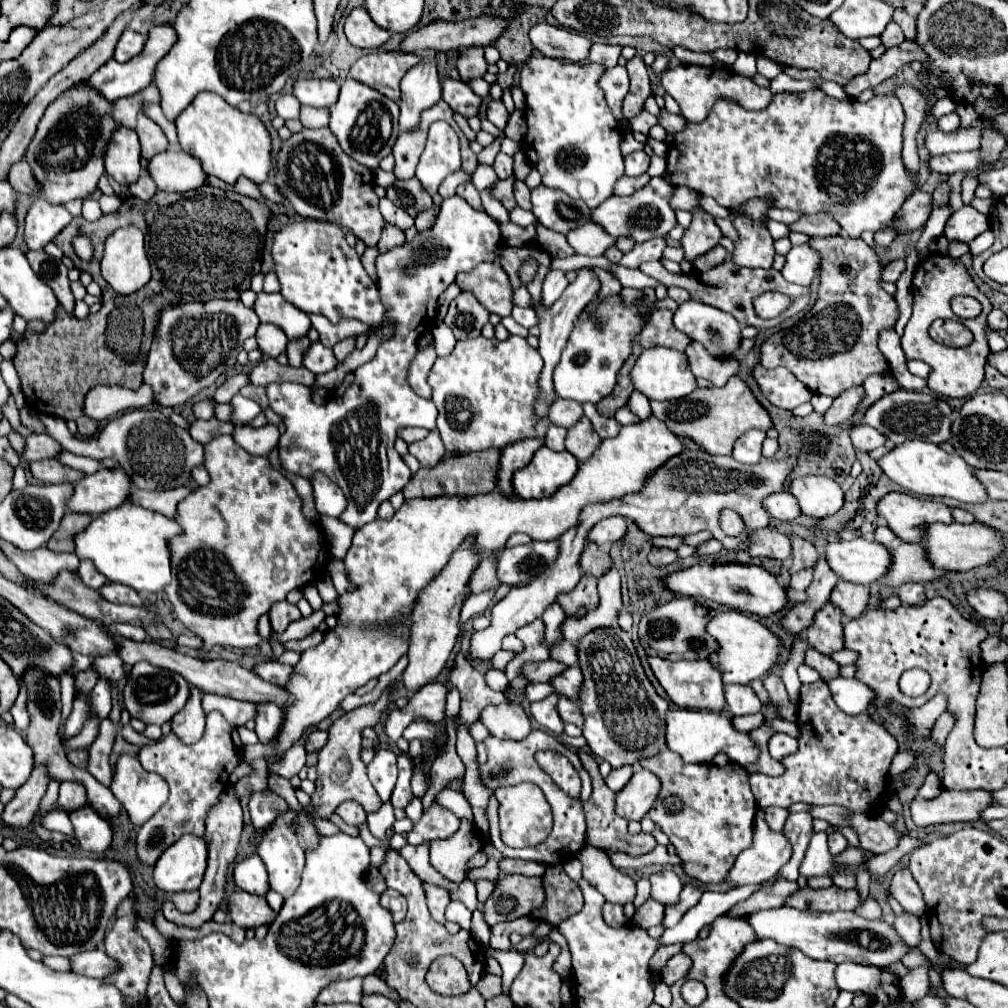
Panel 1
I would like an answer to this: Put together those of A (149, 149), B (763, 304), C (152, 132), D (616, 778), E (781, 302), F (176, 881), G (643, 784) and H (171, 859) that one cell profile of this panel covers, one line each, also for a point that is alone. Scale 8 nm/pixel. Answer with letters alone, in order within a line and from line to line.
A C
B E
D
F H
G

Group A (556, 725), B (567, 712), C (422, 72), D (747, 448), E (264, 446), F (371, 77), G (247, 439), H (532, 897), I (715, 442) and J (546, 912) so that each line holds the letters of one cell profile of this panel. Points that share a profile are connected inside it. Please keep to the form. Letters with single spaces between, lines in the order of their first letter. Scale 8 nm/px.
A
B
C
D
E G
F
H
I
J

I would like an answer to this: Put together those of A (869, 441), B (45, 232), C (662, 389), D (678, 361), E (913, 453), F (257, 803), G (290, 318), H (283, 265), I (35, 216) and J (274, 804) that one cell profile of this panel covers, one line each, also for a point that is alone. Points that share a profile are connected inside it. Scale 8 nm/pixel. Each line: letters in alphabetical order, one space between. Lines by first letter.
A
B I
C D
E
F J
G
H

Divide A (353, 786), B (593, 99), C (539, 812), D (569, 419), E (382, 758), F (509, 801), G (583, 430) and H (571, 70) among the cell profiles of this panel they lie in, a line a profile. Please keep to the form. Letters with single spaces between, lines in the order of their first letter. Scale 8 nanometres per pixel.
A
B H
C F
D
E
G

